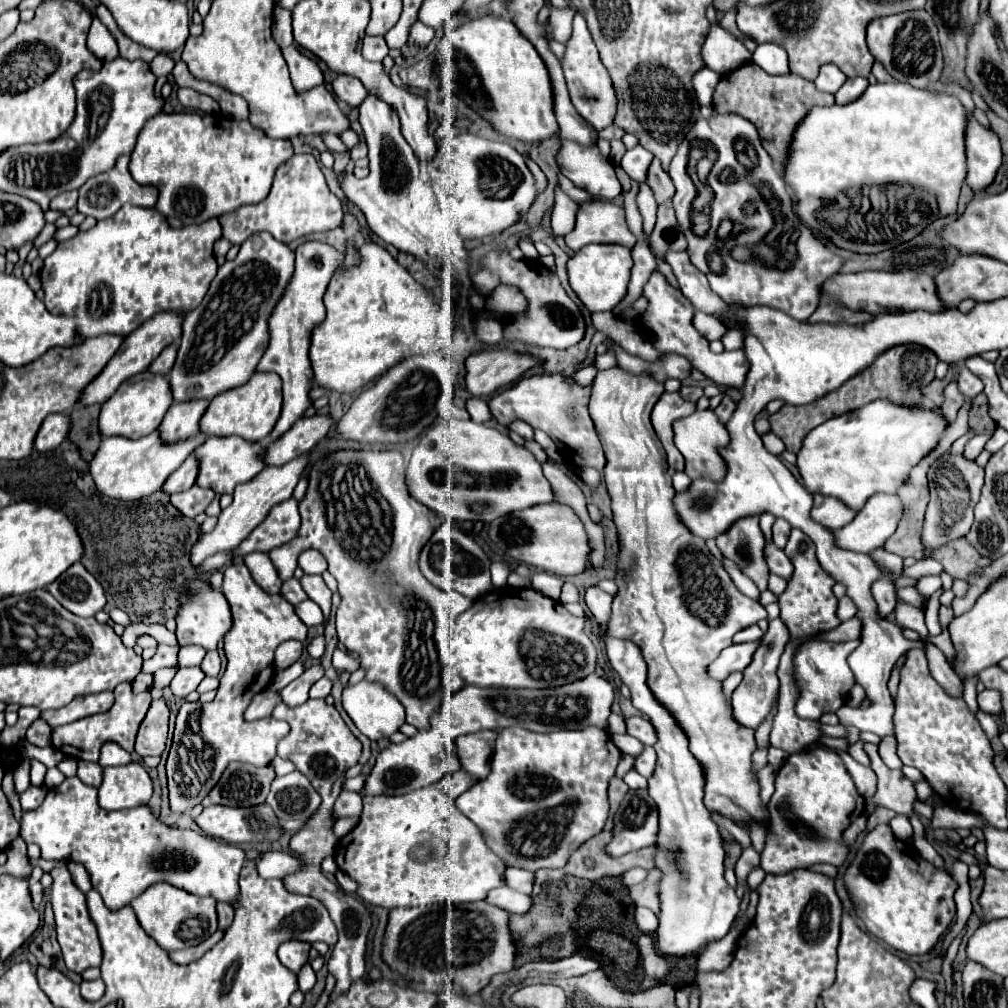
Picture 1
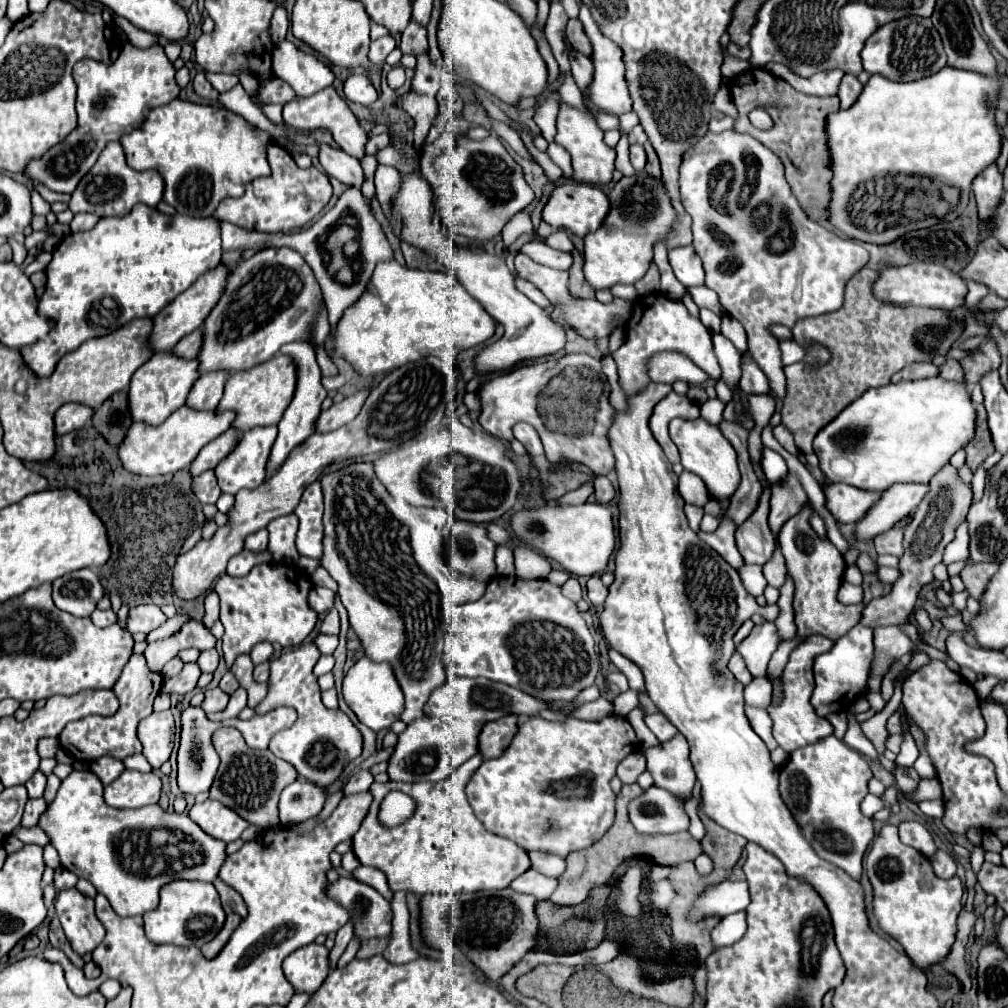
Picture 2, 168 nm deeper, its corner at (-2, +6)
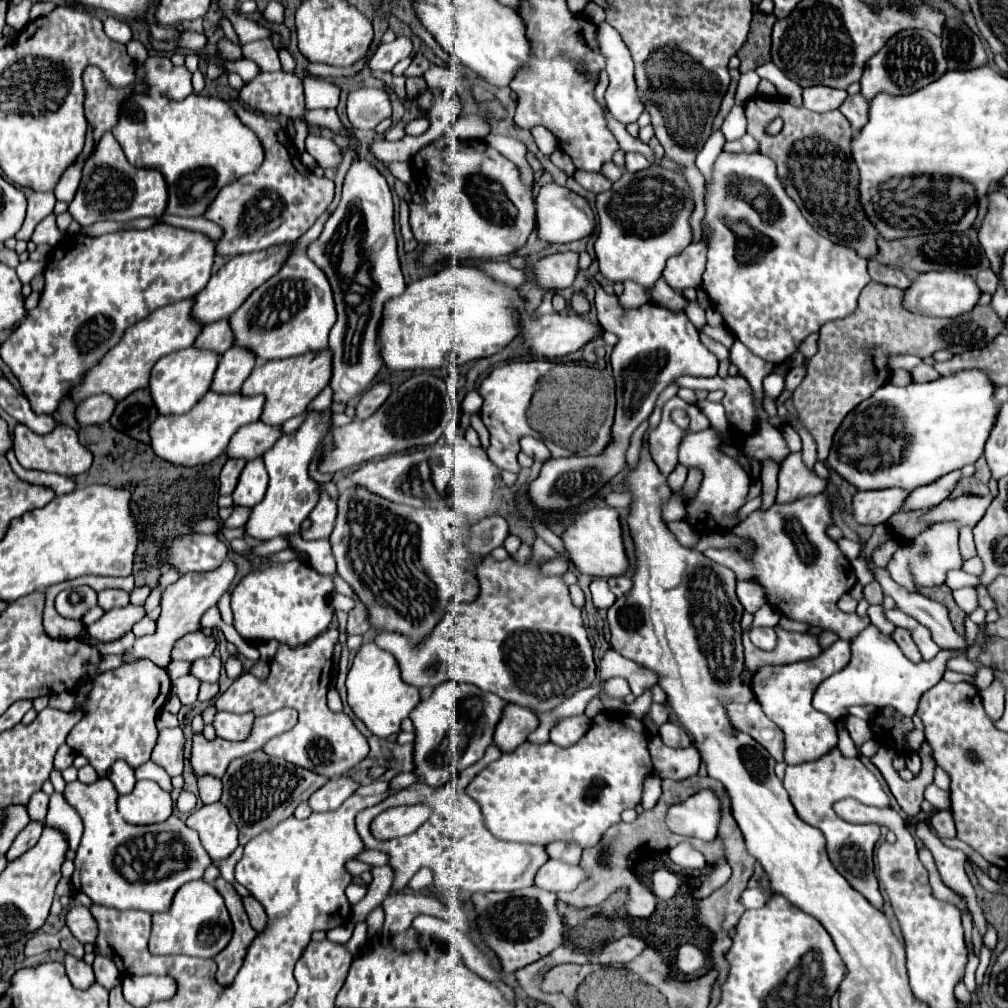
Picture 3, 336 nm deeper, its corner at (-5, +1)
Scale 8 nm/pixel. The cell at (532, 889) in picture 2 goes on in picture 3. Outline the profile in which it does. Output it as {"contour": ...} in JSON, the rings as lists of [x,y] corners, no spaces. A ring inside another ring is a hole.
{"contour":[[[551,858],[537,872],[535,886],[551,892],[571,892],[587,878],[589,874],[579,864],[567,864],[563,860]]]}

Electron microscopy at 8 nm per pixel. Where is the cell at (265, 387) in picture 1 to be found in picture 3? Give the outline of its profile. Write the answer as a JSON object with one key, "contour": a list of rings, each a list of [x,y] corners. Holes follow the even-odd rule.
{"contour":[[[321,350],[315,354],[303,354],[299,358],[283,358],[283,360],[271,360],[255,366],[251,376],[245,380],[241,392],[247,396],[265,394],[267,402],[263,408],[263,422],[271,422],[271,426],[283,424],[285,420],[299,416],[305,412],[309,402],[331,382],[331,350]]]}

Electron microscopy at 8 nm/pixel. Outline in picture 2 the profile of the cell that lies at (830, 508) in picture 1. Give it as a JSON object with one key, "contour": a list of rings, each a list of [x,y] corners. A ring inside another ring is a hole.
{"contour":[[[832,483],[824,487],[826,507],[838,523],[856,523],[876,503],[880,493],[864,493],[844,483]]]}

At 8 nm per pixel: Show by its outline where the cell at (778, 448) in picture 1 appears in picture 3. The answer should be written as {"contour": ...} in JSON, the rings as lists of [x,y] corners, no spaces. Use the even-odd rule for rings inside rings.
{"contour":[[[785,424],[785,426],[781,428],[781,432],[783,432],[783,438],[787,440],[789,450],[791,450],[791,452],[799,452],[799,450],[801,450],[801,438],[799,438],[799,434],[797,434],[789,424]]]}

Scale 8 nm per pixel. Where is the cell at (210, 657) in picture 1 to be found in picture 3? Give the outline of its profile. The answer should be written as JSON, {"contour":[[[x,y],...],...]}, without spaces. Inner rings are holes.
{"contour":[[[207,656],[201,660],[195,660],[189,668],[189,674],[195,676],[199,682],[217,682],[221,672],[221,660],[217,656]]]}

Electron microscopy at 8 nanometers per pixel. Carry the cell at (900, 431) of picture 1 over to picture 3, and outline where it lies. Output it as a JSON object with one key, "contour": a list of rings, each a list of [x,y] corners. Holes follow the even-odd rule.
{"contour":[[[961,370],[951,376],[941,376],[933,382],[909,384],[903,388],[885,384],[845,416],[839,430],[835,432],[827,466],[839,472],[859,490],[915,490],[919,486],[939,480],[953,470],[975,464],[983,456],[983,446],[999,414],[999,404],[995,404],[993,400],[995,388],[997,386],[983,370]]]}

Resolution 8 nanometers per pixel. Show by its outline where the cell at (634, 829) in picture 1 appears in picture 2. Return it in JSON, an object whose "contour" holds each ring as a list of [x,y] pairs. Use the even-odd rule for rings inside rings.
{"contour":[[[650,787],[628,805],[630,821],[640,835],[660,835],[688,829],[688,815],[680,801],[664,789]]]}

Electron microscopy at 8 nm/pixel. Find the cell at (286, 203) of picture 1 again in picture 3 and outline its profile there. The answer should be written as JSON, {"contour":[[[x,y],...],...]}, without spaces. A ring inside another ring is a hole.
{"contour":[[[225,98],[225,102],[235,110],[239,120],[255,130],[265,148],[265,160],[253,174],[229,182],[205,210],[203,218],[223,228],[223,236],[215,242],[215,252],[217,256],[237,256],[283,242],[295,242],[327,210],[333,200],[335,184],[329,178],[315,176],[313,170],[303,166],[291,140],[275,140],[275,130],[285,130],[275,118],[249,110],[237,98]]]}

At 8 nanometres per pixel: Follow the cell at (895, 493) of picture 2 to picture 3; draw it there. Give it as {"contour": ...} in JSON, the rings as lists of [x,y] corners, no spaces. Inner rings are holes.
{"contour":[[[955,470],[955,472],[949,472],[947,476],[941,476],[933,484],[913,490],[911,498],[907,498],[907,506],[903,510],[921,510],[921,508],[933,508],[933,506],[941,504],[945,498],[949,498],[949,494],[953,492],[953,488],[957,486],[959,480],[961,480],[961,470]]]}

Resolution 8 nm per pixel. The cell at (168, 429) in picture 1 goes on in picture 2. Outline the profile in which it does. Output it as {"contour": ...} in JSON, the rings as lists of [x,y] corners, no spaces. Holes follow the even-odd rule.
{"contour":[[[202,373],[200,379],[192,385],[186,405],[198,411],[212,411],[224,393],[228,373]]]}

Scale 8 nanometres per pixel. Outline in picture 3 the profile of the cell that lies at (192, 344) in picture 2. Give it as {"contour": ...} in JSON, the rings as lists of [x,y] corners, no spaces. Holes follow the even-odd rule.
{"contour":[[[221,318],[203,328],[199,338],[195,340],[195,346],[207,346],[207,350],[219,350],[219,354],[223,354],[233,346],[233,340],[235,336],[229,318]]]}

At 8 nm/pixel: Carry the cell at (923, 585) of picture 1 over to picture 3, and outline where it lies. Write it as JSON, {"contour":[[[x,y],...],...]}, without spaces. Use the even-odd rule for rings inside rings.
{"contour":[[[953,570],[947,574],[947,586],[957,590],[957,588],[963,588],[963,586],[971,586],[971,588],[977,588],[979,586],[979,578],[977,576],[971,576],[963,570]]]}

